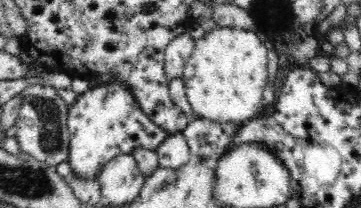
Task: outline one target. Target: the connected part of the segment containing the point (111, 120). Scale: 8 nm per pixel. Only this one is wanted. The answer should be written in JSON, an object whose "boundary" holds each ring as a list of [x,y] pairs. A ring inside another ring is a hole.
{"boundary":[[[100,78],[96,84],[78,94],[74,103],[68,105],[67,127],[69,132],[69,158],[74,174],[81,178],[96,179],[102,166],[120,154],[130,154],[138,148],[156,151],[170,136],[163,126],[157,125],[154,119],[144,113],[142,105],[136,100],[134,89],[118,80]]]}

